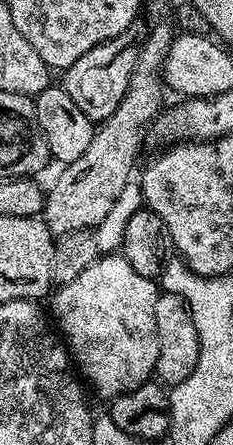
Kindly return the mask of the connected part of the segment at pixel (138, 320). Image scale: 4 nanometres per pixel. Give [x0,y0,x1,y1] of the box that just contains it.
[52,255,159,399]

